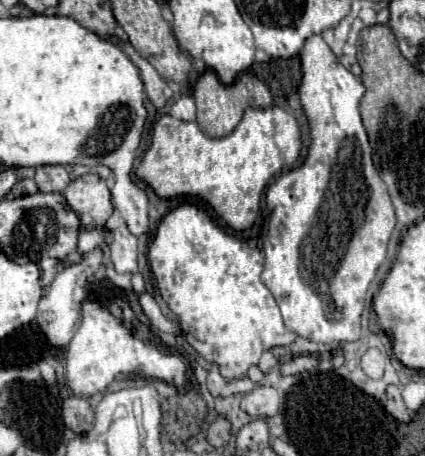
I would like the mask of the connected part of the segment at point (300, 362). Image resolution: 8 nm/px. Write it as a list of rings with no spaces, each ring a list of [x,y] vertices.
[[[292,356],[280,369],[284,376],[296,375],[305,372],[314,372],[318,368],[318,360],[314,356]]]

